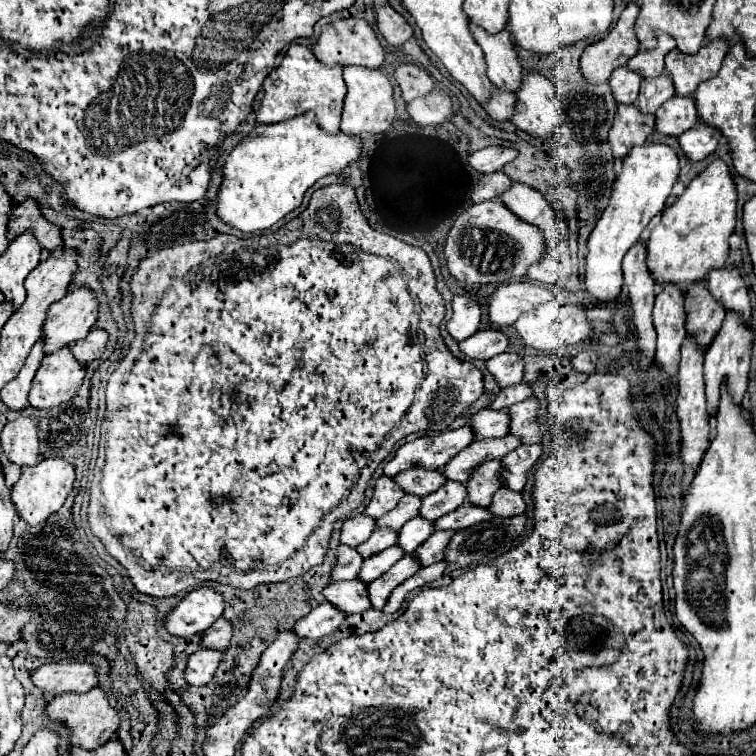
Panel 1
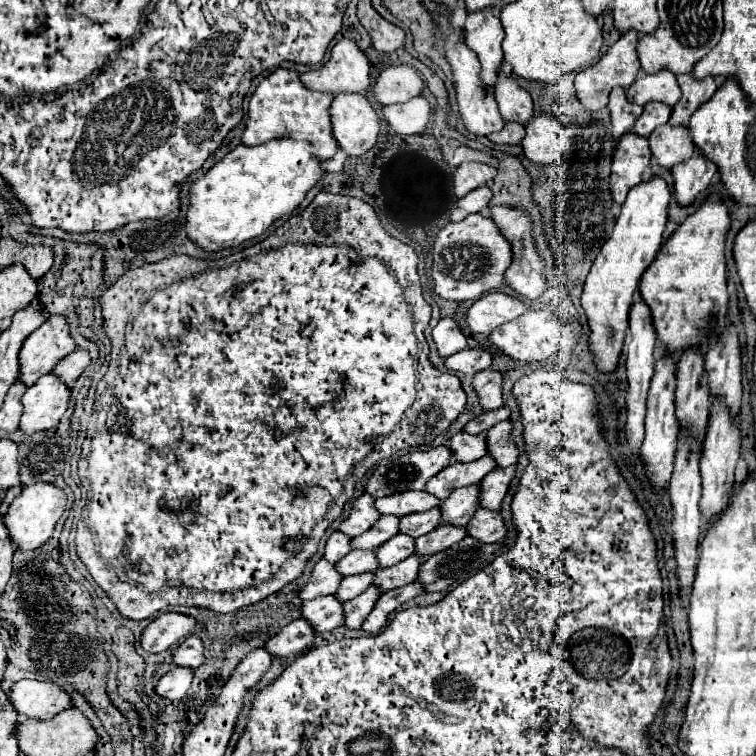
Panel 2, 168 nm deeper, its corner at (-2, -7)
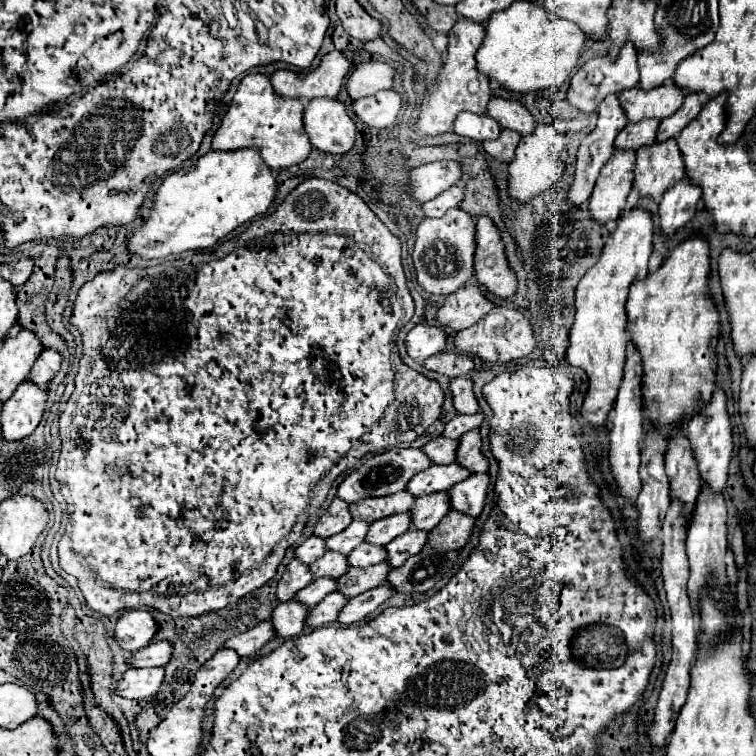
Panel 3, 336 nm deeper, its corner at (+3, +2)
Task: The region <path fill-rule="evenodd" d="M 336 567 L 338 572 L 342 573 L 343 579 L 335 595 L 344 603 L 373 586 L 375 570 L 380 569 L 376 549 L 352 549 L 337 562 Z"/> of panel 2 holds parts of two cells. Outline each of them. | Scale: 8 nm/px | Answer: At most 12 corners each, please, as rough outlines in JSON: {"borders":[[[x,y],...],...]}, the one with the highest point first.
{"borders":[[[352,549],[336,567],[342,577],[380,569],[376,549]],[[376,572],[343,577],[335,593],[344,603],[373,586]]]}

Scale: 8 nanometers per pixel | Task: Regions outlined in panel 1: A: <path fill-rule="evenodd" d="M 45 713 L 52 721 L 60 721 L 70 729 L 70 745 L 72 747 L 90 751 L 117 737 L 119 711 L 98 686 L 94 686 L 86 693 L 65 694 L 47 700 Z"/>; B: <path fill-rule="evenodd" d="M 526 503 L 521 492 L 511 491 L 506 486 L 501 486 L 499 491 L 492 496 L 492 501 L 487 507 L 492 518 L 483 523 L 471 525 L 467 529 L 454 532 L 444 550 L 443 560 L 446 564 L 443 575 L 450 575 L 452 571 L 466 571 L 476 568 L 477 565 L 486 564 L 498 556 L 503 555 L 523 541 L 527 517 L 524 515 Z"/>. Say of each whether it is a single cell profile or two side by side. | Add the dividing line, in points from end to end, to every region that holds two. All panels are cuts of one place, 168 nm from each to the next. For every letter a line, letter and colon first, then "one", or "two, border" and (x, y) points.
A: one
B: two, border (523, 514), (508, 517), (494, 516), (492, 518)

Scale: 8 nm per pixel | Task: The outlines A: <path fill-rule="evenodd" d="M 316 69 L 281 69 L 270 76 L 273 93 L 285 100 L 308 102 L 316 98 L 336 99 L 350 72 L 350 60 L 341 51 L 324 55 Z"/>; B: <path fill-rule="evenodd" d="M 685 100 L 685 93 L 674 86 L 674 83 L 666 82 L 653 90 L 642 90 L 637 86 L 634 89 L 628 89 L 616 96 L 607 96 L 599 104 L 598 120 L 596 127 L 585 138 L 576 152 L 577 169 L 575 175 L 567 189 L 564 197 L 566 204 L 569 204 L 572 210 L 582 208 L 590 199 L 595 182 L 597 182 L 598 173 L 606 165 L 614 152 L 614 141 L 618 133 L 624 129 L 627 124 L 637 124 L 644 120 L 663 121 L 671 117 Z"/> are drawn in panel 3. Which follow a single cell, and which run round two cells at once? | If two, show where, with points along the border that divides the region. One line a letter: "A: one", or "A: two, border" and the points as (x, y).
A: one
B: two, border (617, 95), (618, 103), (627, 123)

